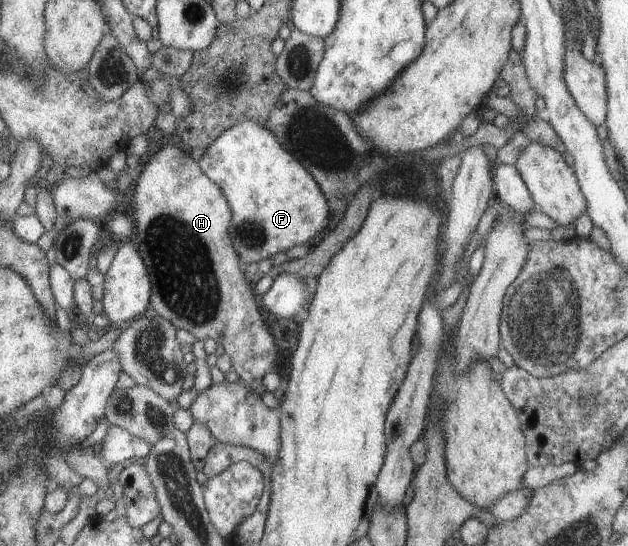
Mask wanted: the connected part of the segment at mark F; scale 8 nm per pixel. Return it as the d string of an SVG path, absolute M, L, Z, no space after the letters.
M245 120L223 130L219 137L205 147L205 153L196 163L205 177L219 187L229 205L231 219L227 227L227 239L239 255L239 265L260 262L274 253L291 249L294 245L312 244L323 235L322 232L329 223L328 201L317 189L311 175L299 165L299 161L291 157L279 145L279 141L273 139L273 133L269 133L262 125Z

